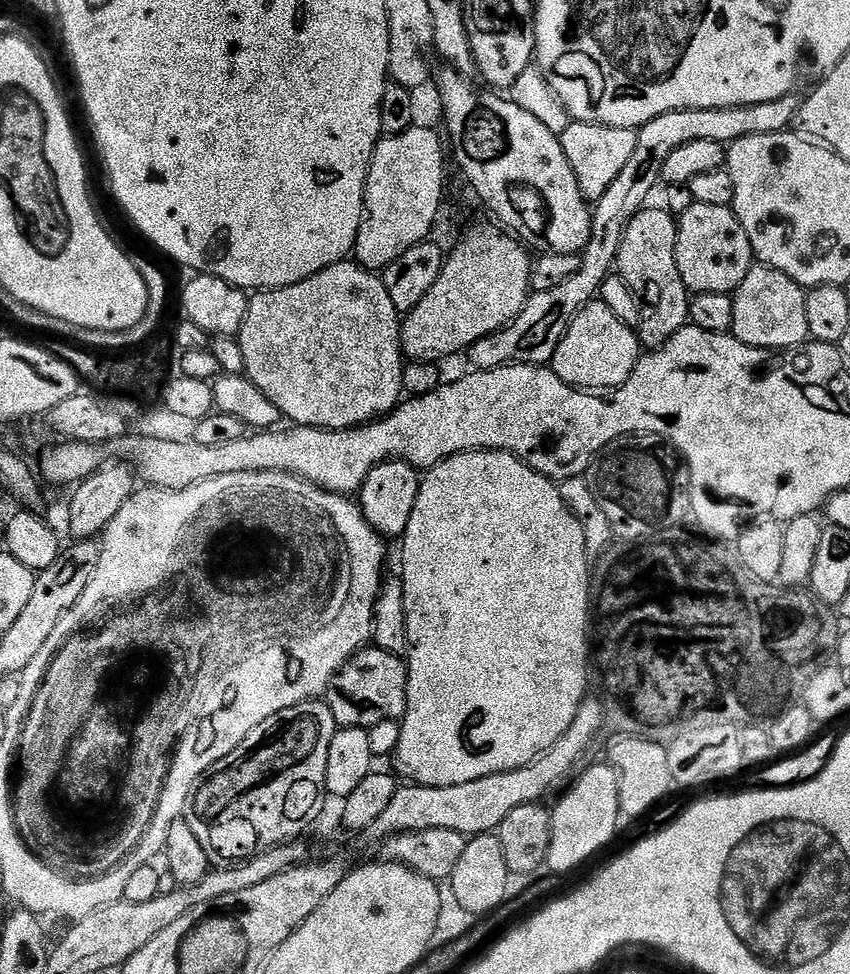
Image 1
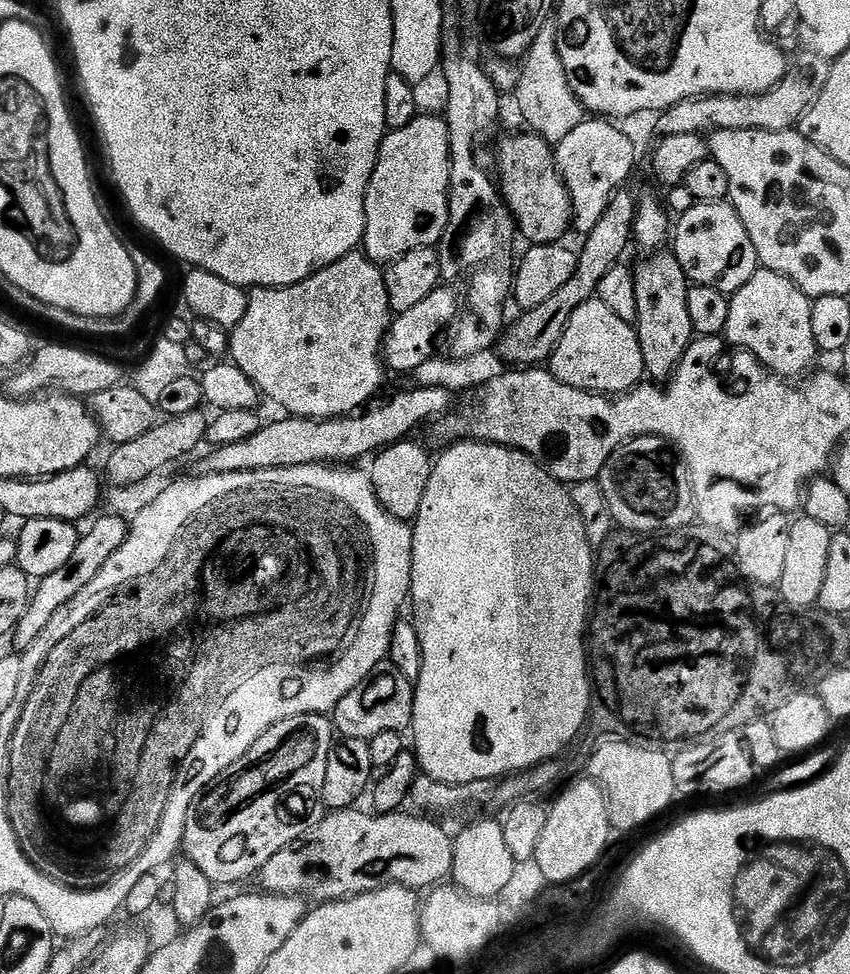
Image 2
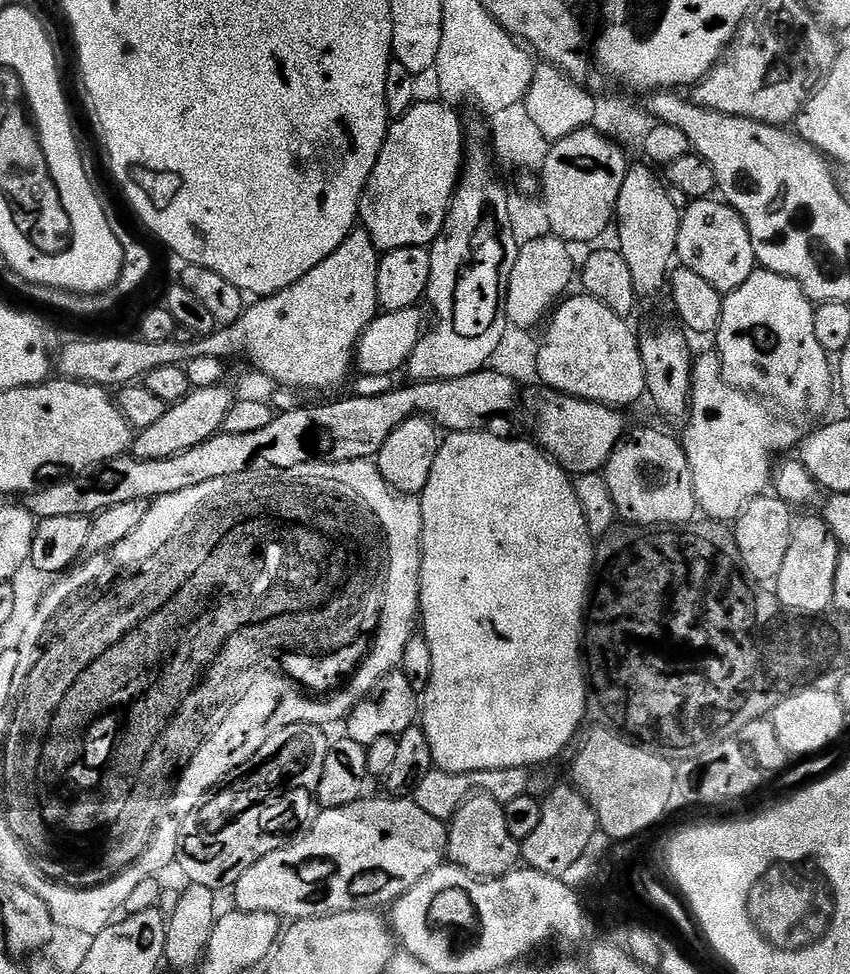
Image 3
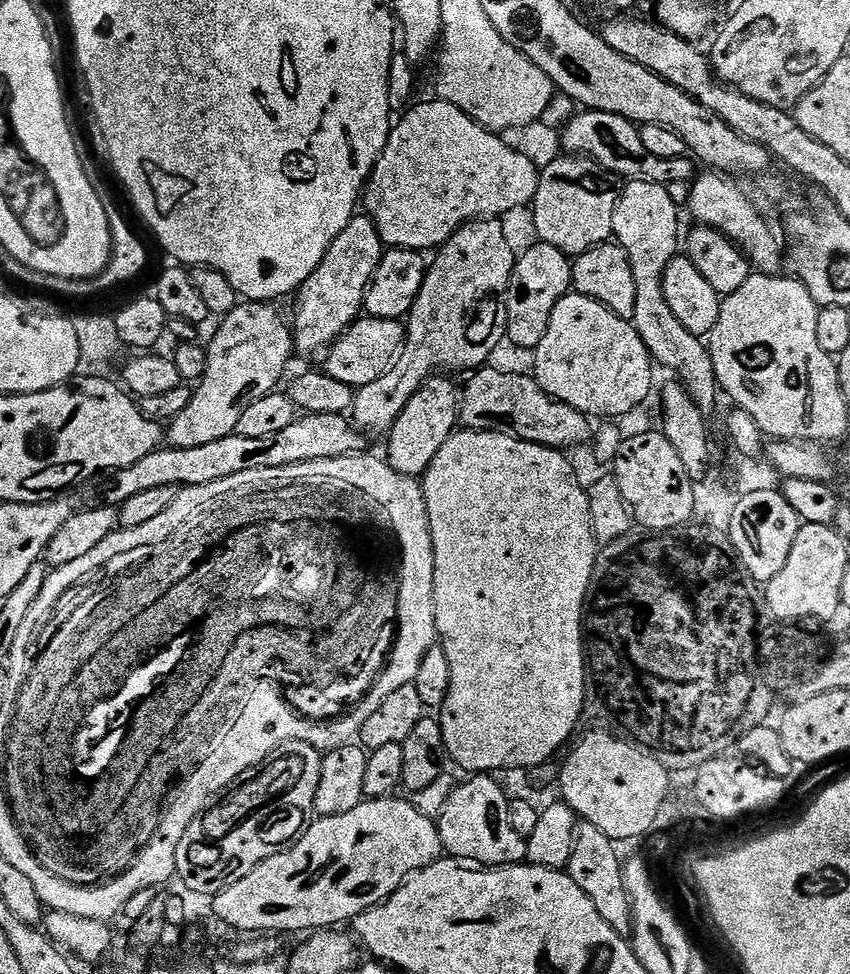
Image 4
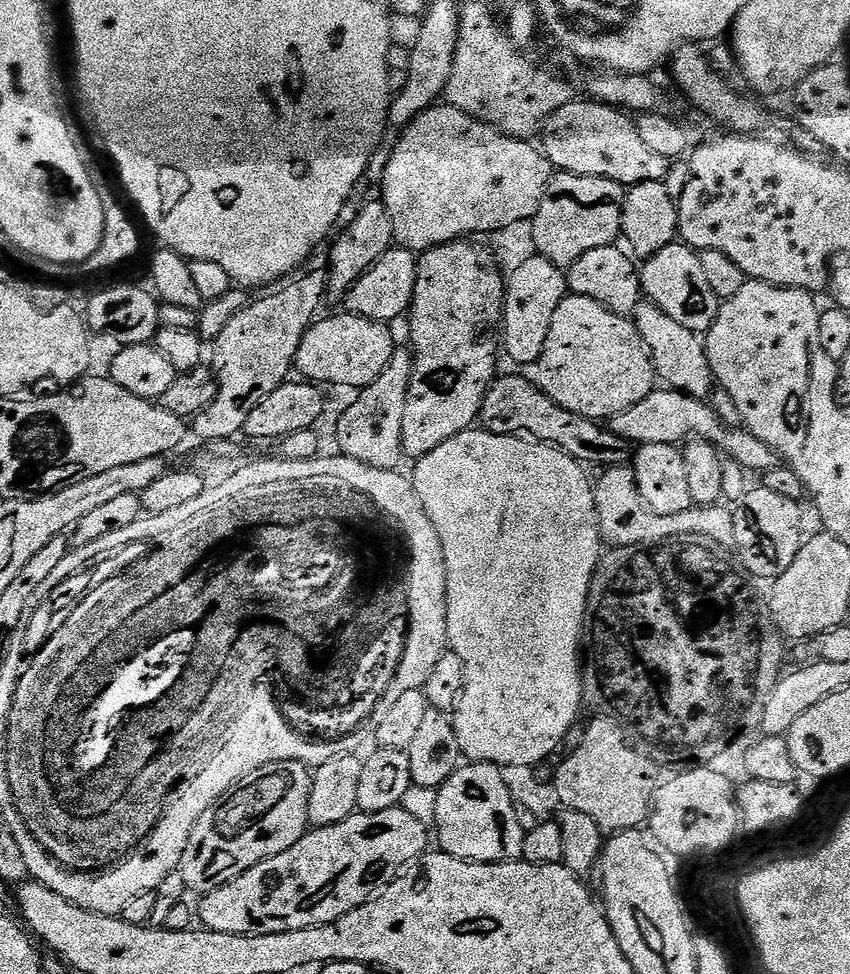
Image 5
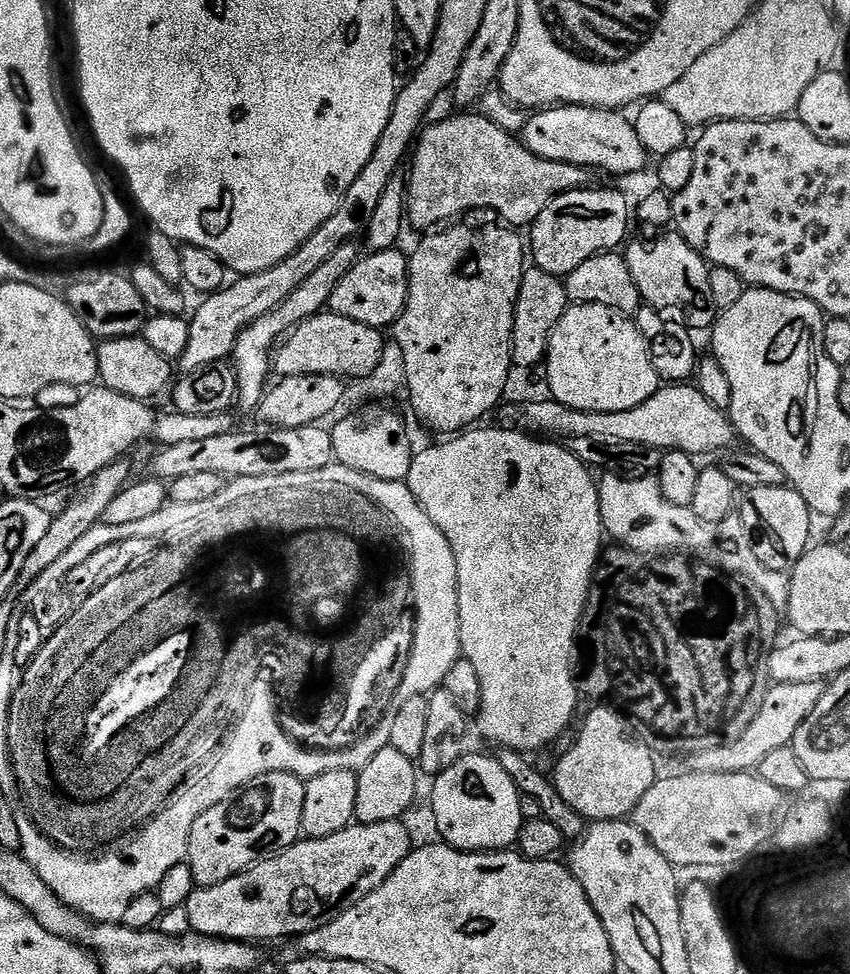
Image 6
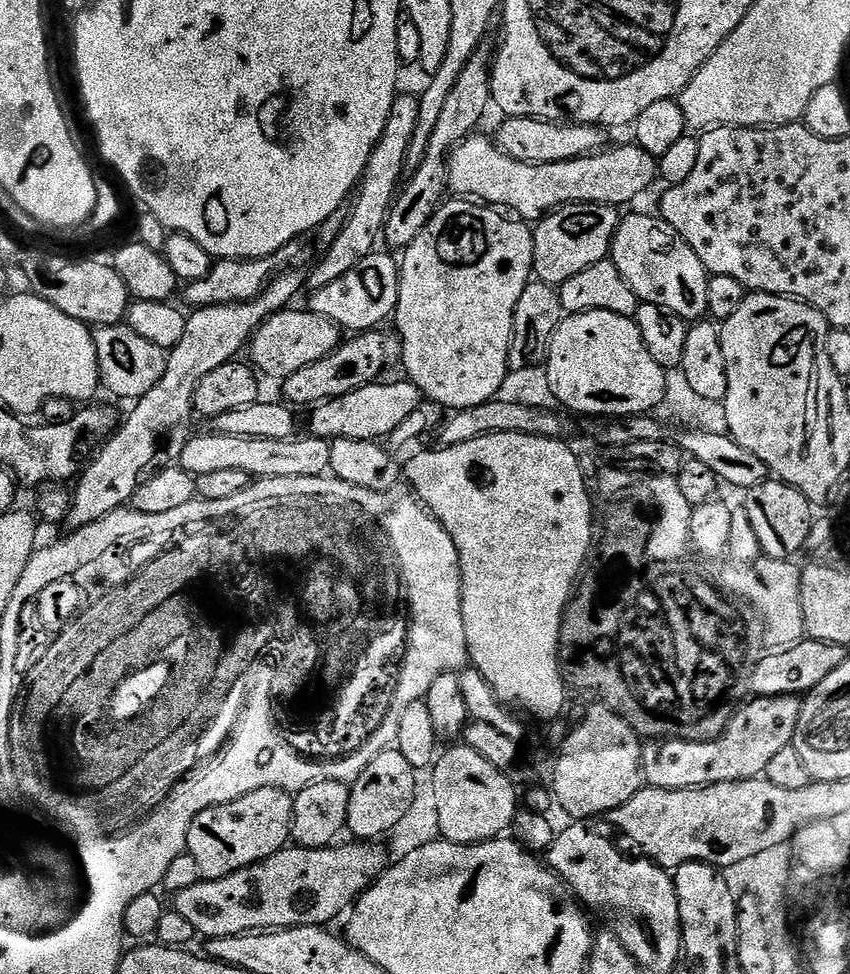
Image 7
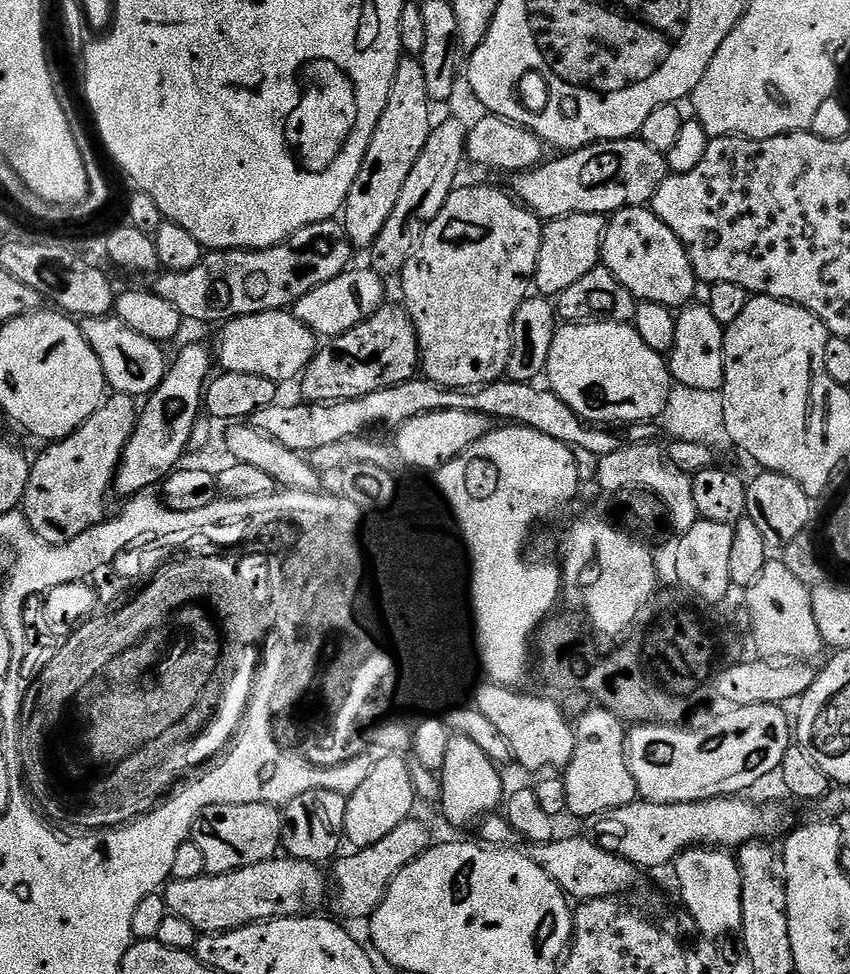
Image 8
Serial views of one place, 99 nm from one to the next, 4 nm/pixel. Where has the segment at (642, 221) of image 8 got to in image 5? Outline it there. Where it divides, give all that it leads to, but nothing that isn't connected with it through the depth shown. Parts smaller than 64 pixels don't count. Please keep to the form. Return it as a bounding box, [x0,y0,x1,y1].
[640,242,722,334]

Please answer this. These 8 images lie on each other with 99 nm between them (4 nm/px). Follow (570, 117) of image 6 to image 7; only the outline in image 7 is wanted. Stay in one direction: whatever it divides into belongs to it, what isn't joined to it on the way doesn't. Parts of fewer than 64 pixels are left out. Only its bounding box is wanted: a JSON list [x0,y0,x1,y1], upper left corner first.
[494,116,605,164]

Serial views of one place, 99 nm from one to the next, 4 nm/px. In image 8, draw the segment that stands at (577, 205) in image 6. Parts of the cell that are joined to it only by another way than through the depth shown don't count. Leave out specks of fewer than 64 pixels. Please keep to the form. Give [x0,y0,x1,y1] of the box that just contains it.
[535,214,605,298]

